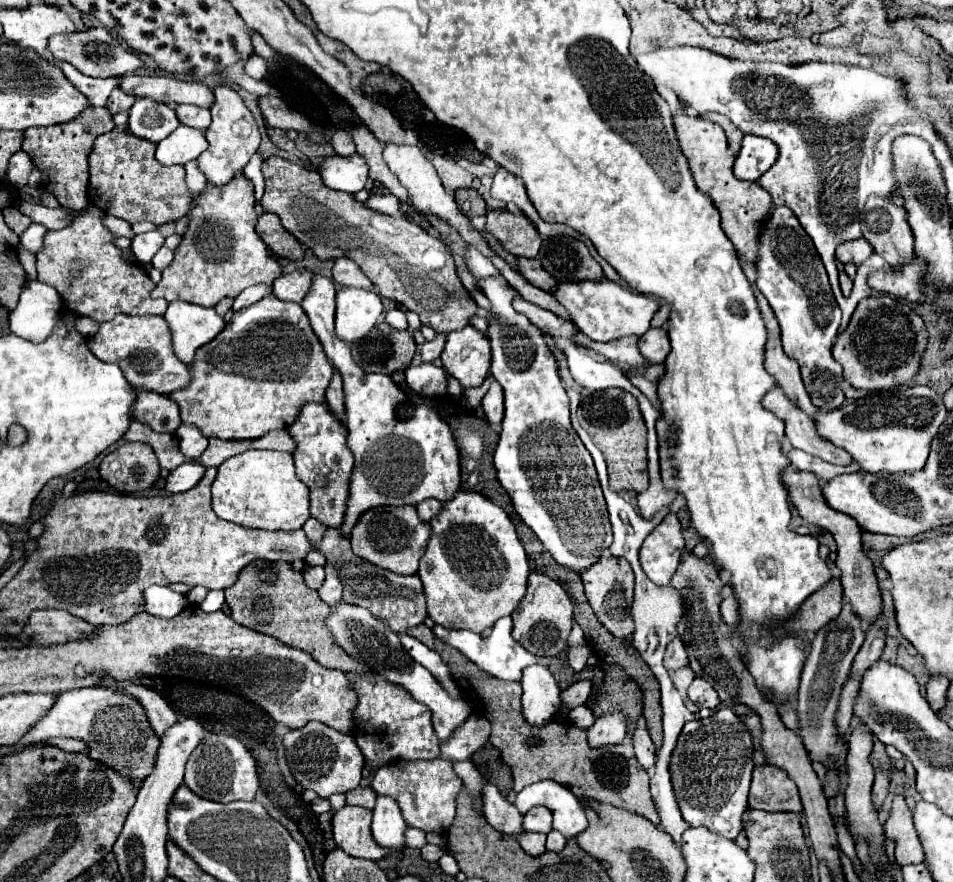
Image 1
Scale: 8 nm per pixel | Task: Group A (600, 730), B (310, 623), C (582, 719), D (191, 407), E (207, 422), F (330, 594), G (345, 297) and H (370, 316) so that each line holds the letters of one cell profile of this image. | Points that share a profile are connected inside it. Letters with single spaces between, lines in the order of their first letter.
A
B
C
D E
F
G H

